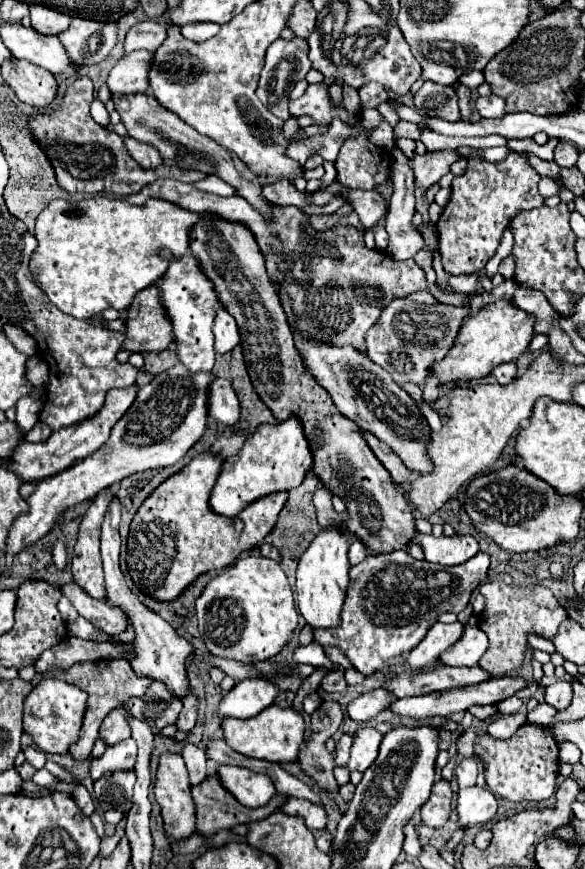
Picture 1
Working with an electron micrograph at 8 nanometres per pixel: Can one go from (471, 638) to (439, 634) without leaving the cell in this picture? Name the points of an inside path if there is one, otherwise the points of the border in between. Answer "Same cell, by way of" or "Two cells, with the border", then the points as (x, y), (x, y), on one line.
Two cells, with the border (441, 664), (438, 661), (438, 657), (451, 644), (454, 644), (455, 640), (460, 639), (465, 626)

